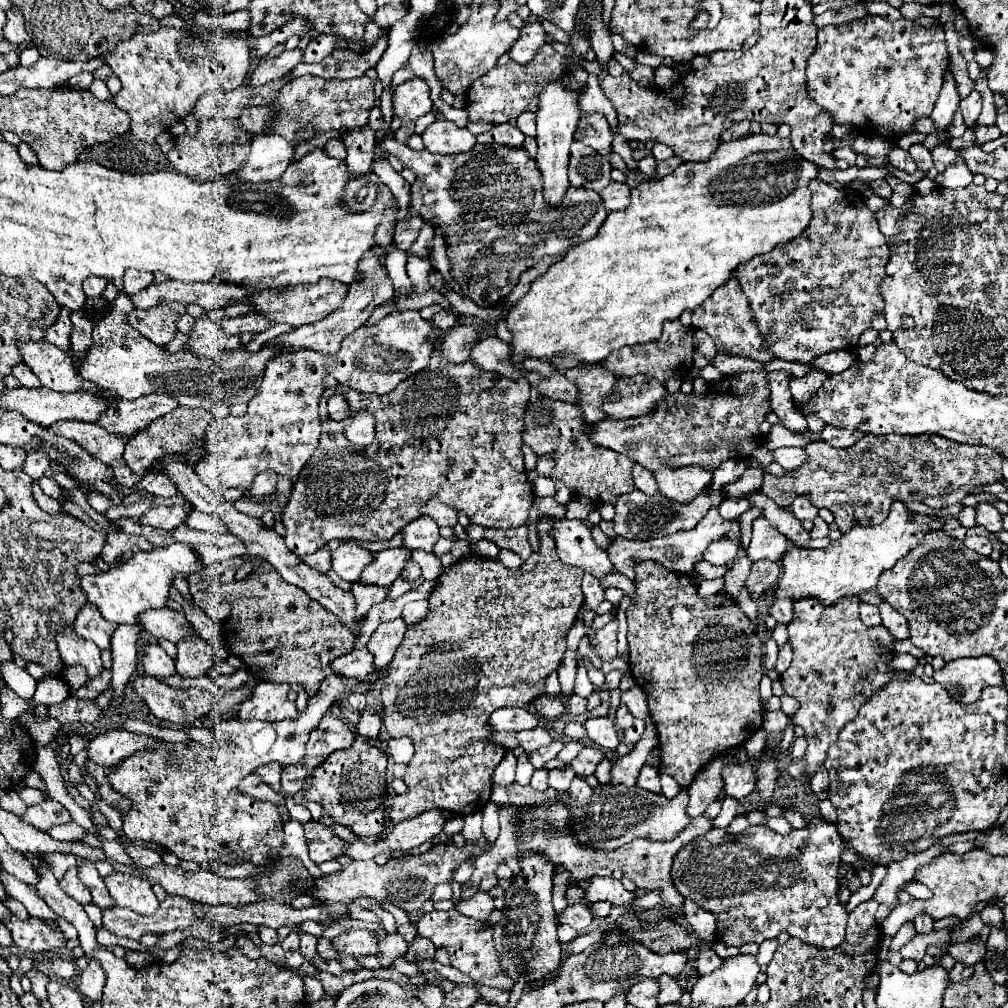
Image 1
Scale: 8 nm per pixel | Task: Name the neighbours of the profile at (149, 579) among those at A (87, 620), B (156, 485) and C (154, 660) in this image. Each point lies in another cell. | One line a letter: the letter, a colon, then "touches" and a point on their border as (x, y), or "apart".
A: touches (101, 613)
B: apart
C: apart

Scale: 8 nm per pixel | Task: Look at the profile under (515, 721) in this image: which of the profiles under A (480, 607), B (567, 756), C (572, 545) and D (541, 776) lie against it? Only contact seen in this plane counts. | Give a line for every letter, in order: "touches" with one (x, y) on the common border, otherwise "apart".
A: touches (502, 708)
B: apart
C: apart
D: apart

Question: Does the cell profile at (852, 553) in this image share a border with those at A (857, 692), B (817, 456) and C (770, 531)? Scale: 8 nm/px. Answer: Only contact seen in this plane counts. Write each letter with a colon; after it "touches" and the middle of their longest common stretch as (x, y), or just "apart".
A: touches (824, 604)
B: touches (881, 521)
C: touches (785, 552)

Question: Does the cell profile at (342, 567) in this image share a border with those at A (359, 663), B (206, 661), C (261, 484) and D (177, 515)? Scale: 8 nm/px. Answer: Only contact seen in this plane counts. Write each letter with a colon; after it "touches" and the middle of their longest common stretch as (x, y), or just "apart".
A: apart
B: apart
C: apart
D: apart

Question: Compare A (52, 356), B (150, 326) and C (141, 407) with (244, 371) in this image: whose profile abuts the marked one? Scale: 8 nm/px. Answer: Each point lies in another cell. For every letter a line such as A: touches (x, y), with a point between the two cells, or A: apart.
A: touches (80, 376)
B: touches (140, 332)
C: touches (153, 393)

